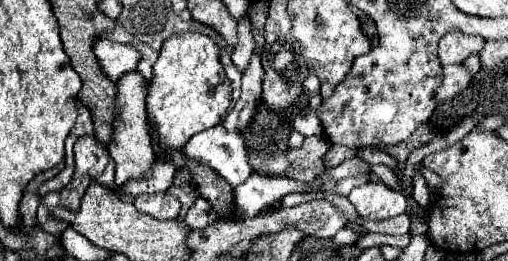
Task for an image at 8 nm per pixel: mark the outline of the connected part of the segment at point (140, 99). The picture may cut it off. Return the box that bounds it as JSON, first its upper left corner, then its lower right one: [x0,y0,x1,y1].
[108,73,156,186]

